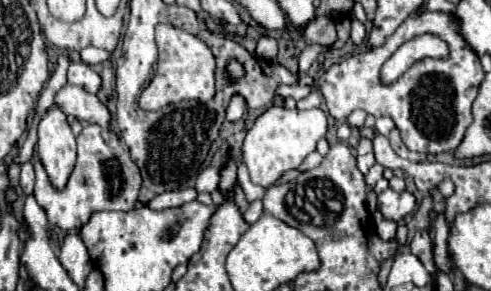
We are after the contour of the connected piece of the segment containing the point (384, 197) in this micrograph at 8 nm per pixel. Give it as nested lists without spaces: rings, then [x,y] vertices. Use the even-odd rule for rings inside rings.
[[[387,188],[385,192],[381,192],[377,196],[377,202],[379,202],[379,210],[385,218],[389,220],[403,220],[405,214],[413,214],[417,204],[415,204],[415,196],[407,190],[403,192],[395,192],[391,188]]]

